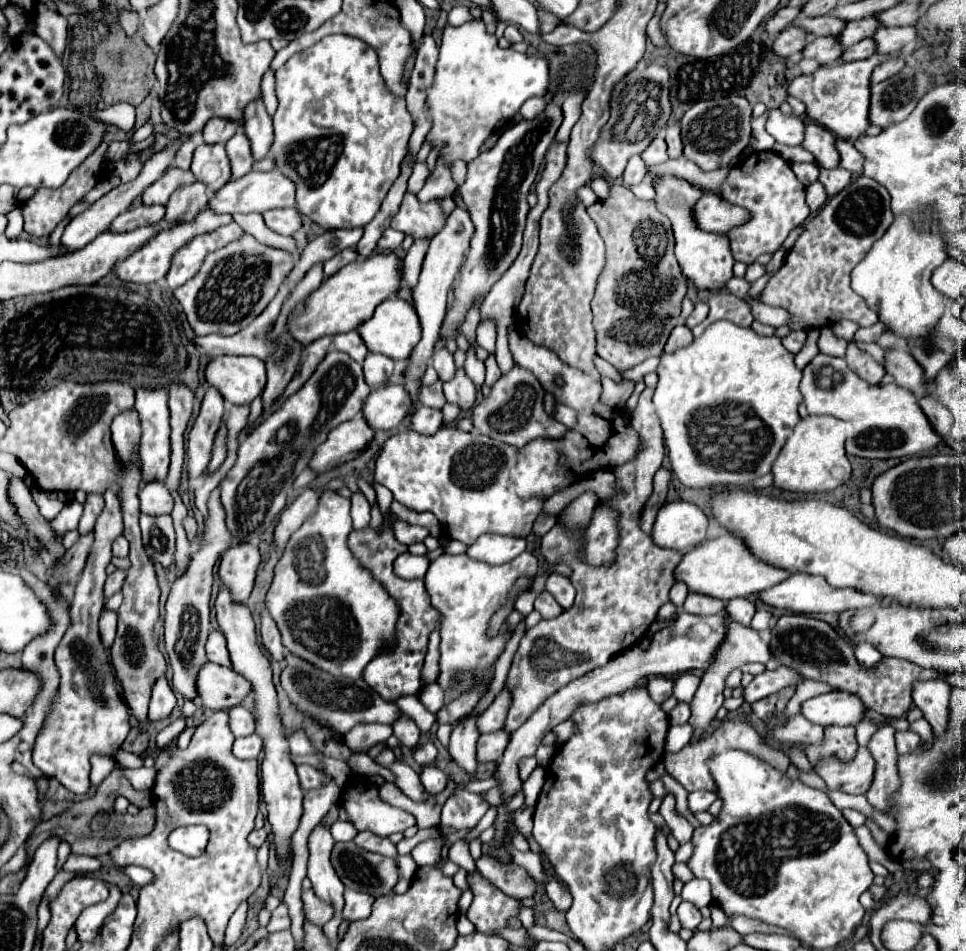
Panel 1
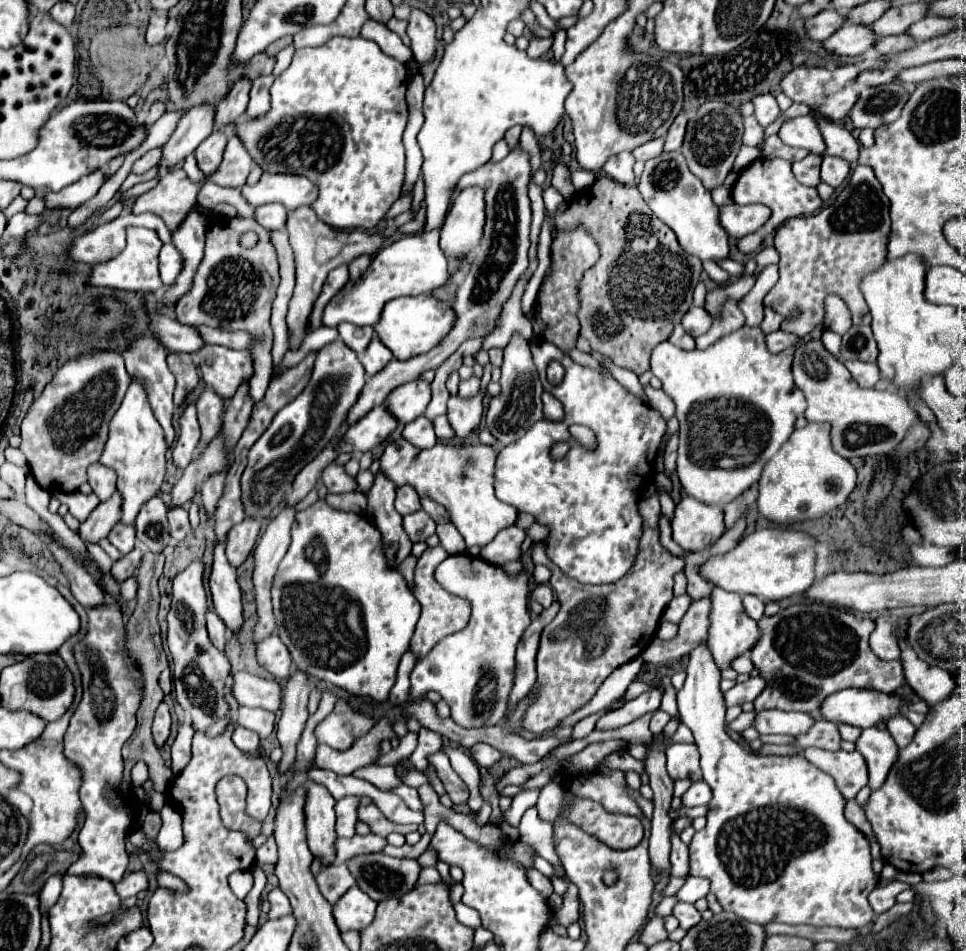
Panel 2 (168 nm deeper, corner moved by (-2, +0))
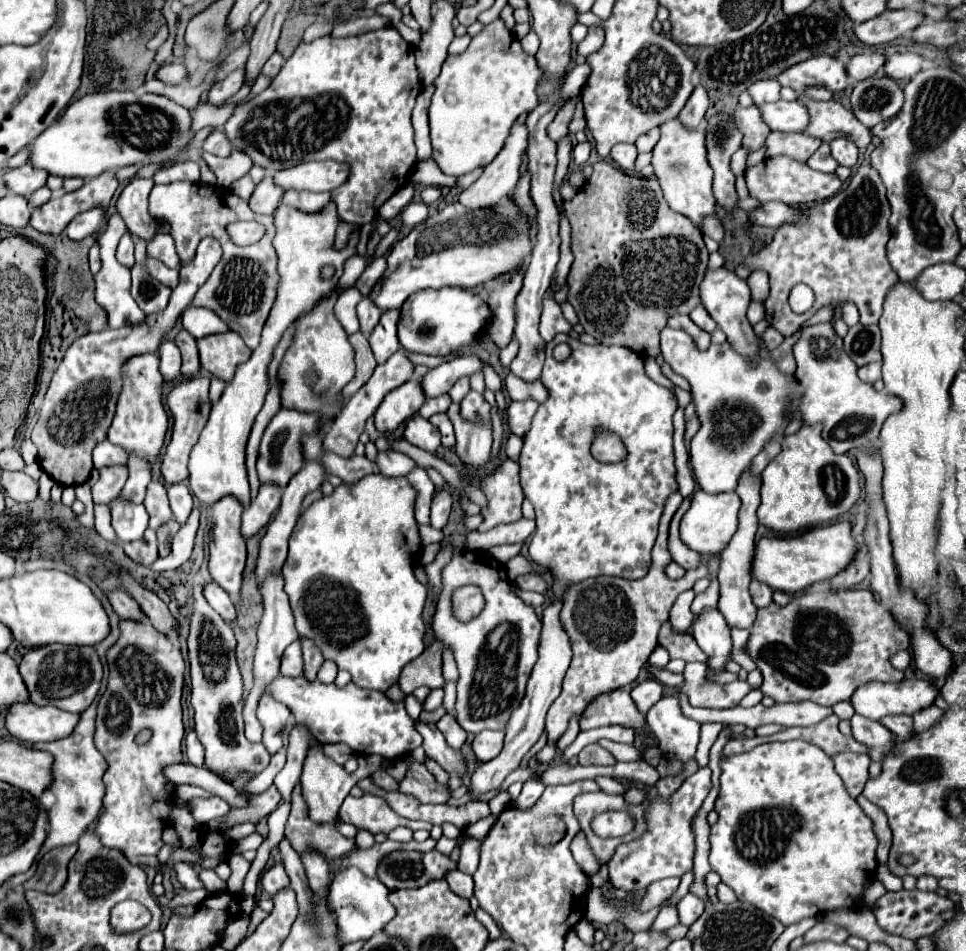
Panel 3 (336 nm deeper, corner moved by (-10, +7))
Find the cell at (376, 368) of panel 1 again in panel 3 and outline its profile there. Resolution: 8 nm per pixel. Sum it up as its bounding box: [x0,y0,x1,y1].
[370,309,400,363]

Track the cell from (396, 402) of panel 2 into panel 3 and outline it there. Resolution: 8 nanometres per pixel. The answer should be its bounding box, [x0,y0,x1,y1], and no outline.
[420,355,482,399]

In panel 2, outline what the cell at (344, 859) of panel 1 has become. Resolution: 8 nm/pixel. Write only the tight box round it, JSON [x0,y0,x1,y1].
[346,854,422,900]

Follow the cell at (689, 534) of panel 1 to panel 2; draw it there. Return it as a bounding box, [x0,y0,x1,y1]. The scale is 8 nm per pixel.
[672,496,724,552]

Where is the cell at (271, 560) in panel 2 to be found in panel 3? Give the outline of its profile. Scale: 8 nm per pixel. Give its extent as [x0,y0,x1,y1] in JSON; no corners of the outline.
[244,571,298,743]

